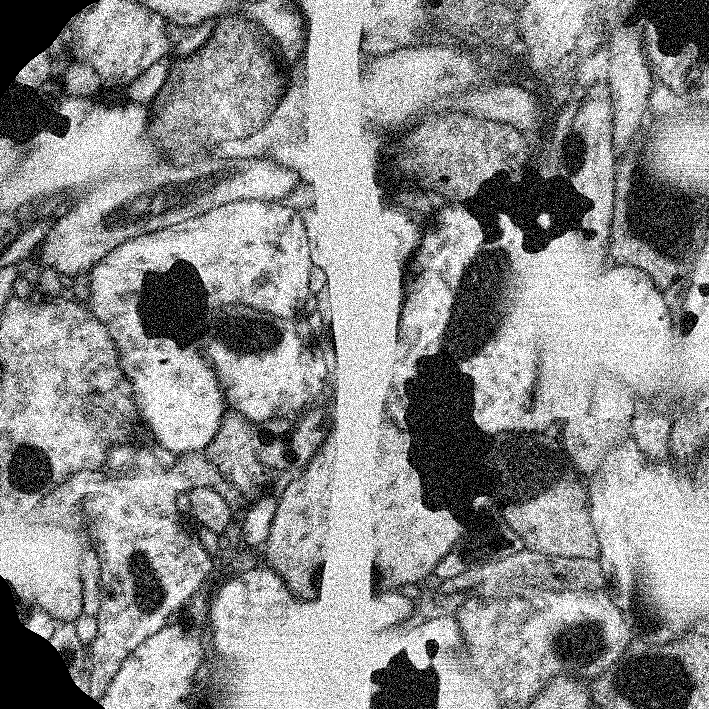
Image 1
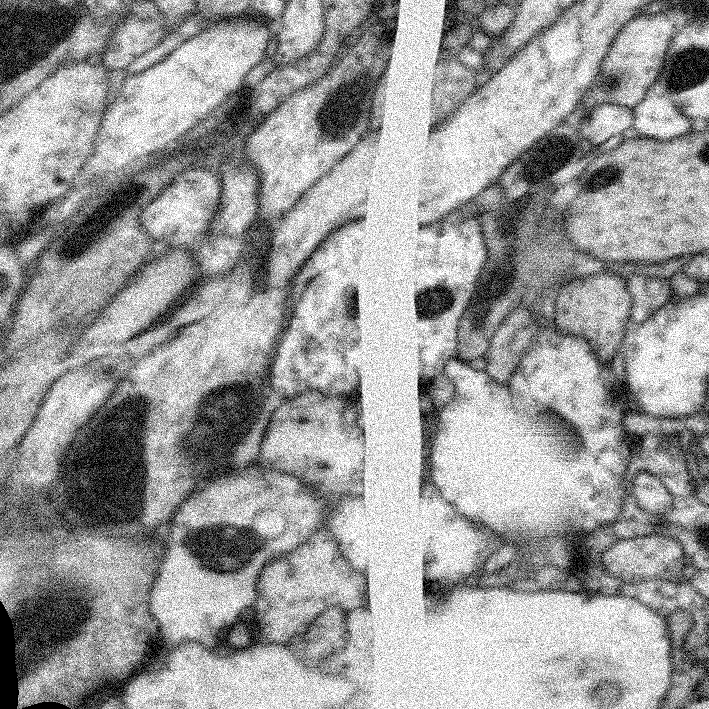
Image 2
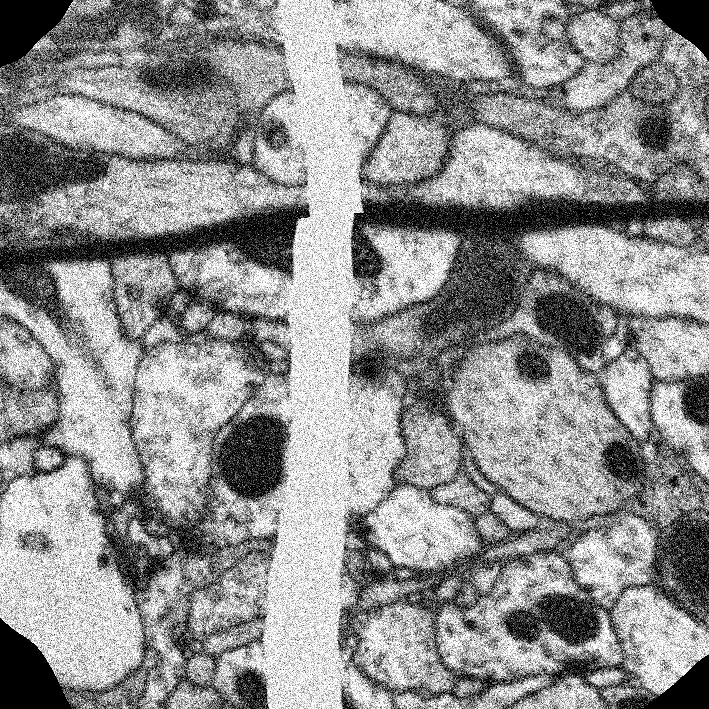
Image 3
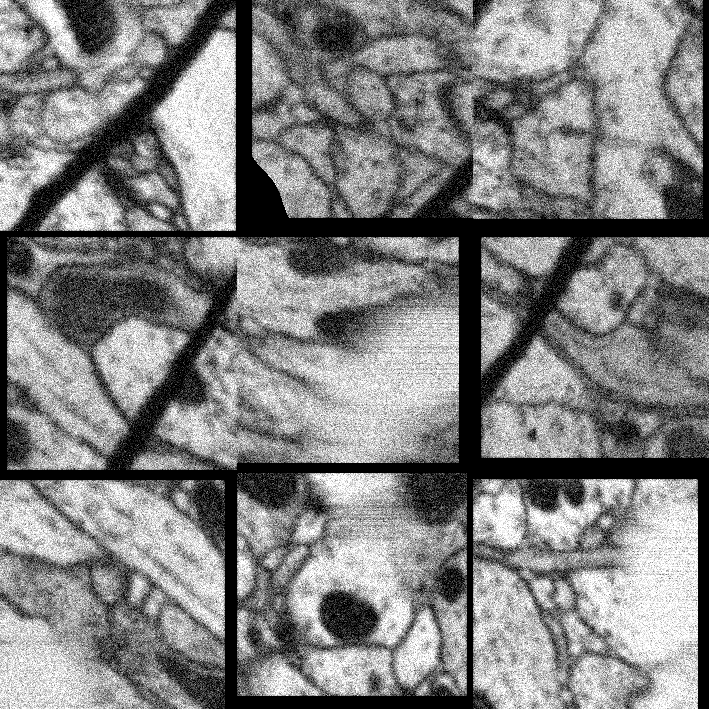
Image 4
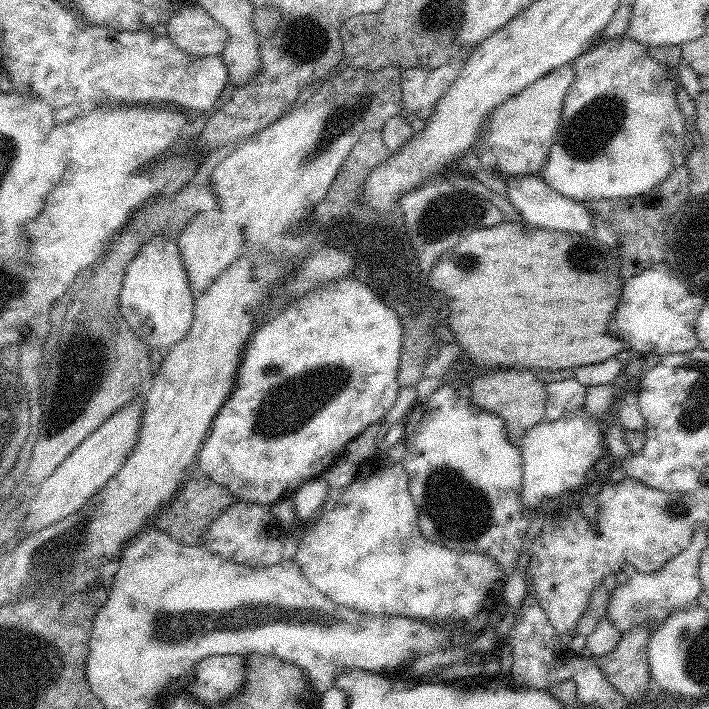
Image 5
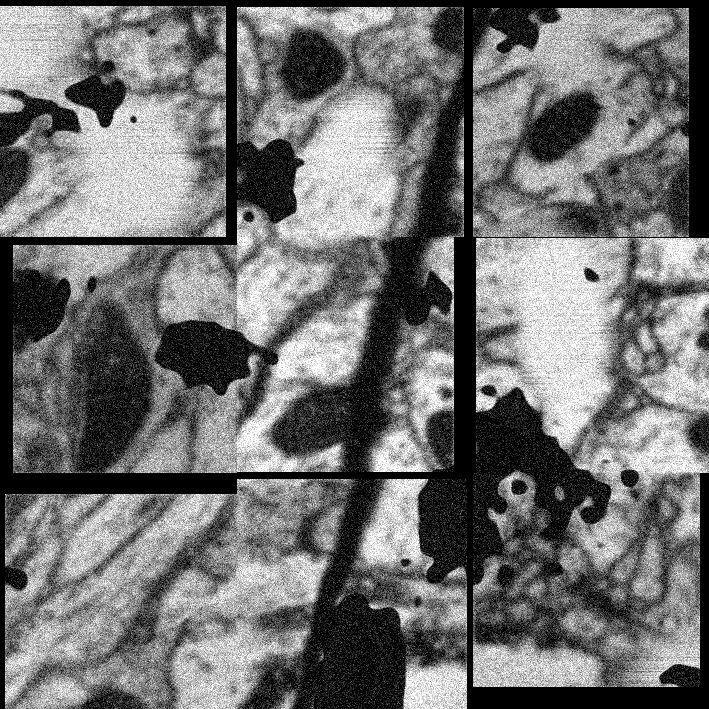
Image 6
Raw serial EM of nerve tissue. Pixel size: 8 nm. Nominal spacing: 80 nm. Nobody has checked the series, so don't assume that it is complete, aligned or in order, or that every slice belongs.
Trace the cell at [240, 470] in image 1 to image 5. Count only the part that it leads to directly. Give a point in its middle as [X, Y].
[571, 396]

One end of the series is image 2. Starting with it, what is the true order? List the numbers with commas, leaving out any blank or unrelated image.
2, 4, 3, 5, 6, 1

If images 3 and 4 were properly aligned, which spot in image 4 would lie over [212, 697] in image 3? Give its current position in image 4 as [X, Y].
[139, 24]

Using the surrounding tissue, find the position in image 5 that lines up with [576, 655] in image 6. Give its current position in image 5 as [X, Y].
[531, 702]

